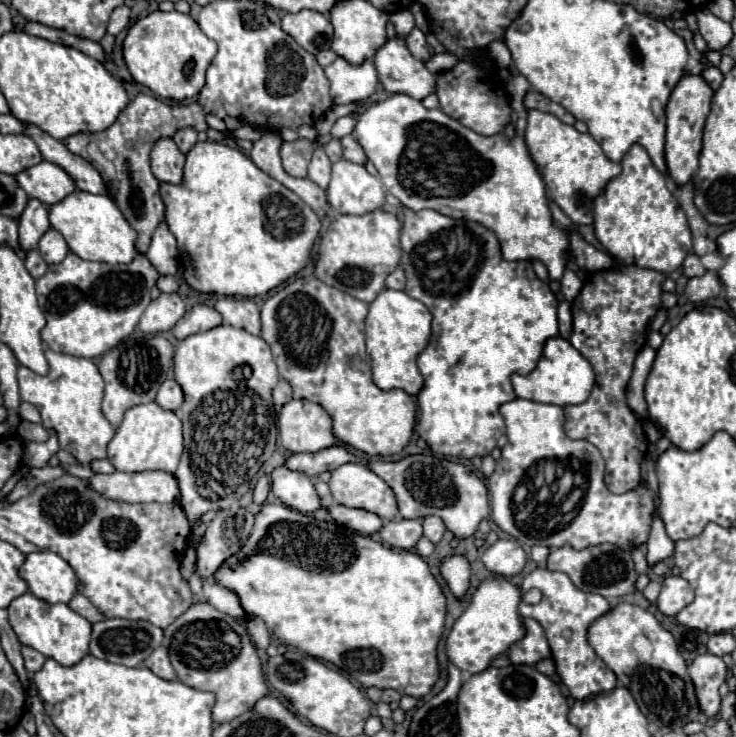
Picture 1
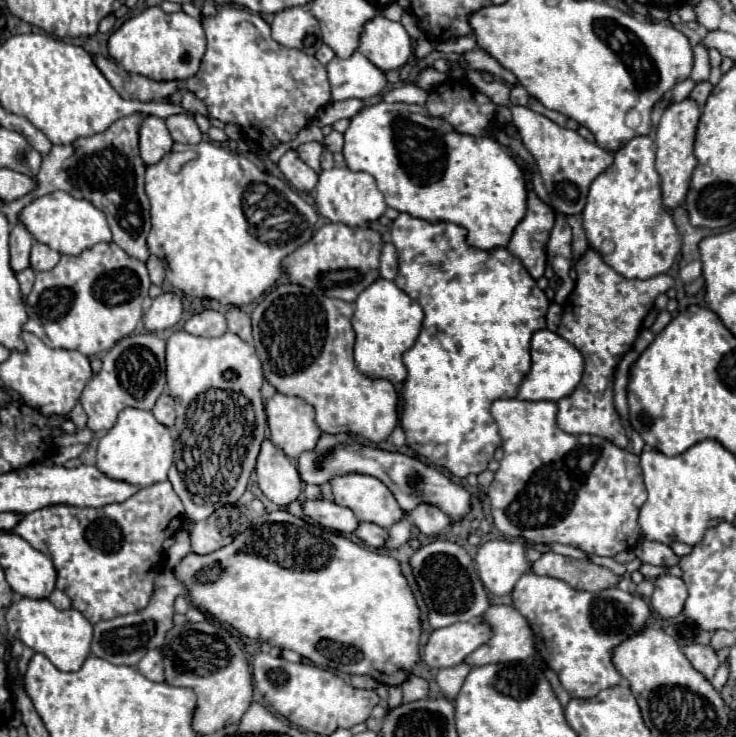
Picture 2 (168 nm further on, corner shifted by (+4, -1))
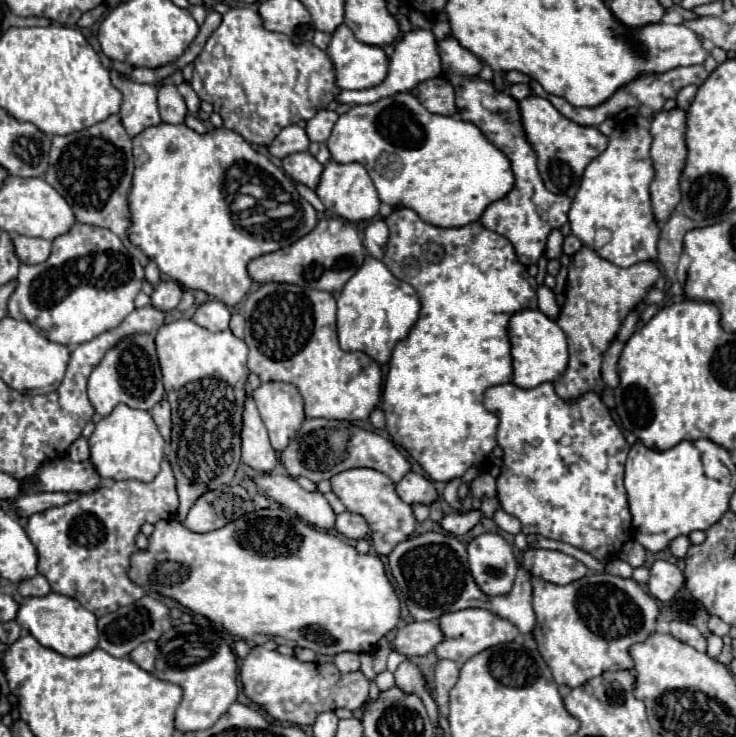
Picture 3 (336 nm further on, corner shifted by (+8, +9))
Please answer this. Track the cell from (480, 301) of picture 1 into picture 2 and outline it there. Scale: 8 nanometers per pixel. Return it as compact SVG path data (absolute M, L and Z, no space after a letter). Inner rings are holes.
M400 214L392 222L392 242L394 242L396 254L398 254L398 274L396 274L394 282L410 298L414 298L424 310L424 322L422 322L420 336L416 338L416 344L410 350L406 350L406 354L404 354L404 366L408 368L408 376L404 380L404 386L402 386L404 410L400 414L400 426L406 434L406 444L412 450L416 450L416 454L426 458L430 464L436 464L436 466L448 470L450 474L454 474L458 478L466 478L468 474L480 474L488 468L488 462L492 460L494 450L502 444L500 434L498 434L498 426L490 416L490 404L498 398L514 398L518 394L518 386L522 384L522 378L530 370L530 338L536 330L546 328L544 316L546 316L550 302L548 302L546 294L542 290L538 290L536 280L530 278L528 270L522 266L522 262L518 262L518 258L514 258L504 248L500 248L500 250L478 250L478 248L468 246L464 242L464 230L456 228L456 224L442 224L442 222L430 224L430 222L424 222L420 218L412 218L408 214Z

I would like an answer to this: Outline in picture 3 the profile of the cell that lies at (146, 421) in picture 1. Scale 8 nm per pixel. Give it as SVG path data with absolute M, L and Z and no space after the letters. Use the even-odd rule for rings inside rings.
M118 404L106 418L102 418L96 424L88 444L90 444L90 462L94 464L94 468L98 468L98 474L102 478L112 480L134 478L140 482L150 482L160 472L166 442L158 432L158 426L154 424L150 412Z

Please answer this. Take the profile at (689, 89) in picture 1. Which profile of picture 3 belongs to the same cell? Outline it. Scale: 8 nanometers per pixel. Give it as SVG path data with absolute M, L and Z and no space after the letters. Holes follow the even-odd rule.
M672 108L672 110L660 110L654 118L652 118L652 148L650 148L650 156L654 162L654 182L650 184L650 194L652 194L652 208L654 208L654 216L658 222L666 220L676 204L680 202L680 176L686 164L686 142L684 142L684 134L686 134L686 112L682 108Z

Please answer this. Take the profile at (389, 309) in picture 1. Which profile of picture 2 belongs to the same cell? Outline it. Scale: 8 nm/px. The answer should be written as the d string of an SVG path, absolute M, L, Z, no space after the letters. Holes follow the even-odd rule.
M378 278L372 282L354 302L354 316L352 316L352 328L356 332L356 344L354 344L354 362L358 370L370 378L386 378L392 384L402 384L406 378L406 366L402 364L402 354L416 342L420 328L422 328L422 308L418 302L414 302L406 292L402 292L394 282Z

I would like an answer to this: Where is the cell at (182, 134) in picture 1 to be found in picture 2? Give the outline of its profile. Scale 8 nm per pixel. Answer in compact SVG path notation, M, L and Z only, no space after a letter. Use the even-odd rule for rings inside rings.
M172 114L170 118L166 118L166 126L174 142L198 144L202 140L202 132L198 130L194 118L190 118L188 114Z

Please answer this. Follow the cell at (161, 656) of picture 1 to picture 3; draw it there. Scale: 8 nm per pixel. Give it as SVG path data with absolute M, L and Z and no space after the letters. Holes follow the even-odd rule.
M146 642L146 644L140 644L134 652L130 652L130 658L146 672L154 672L154 660L156 660L156 654L158 654L158 646L156 642Z

